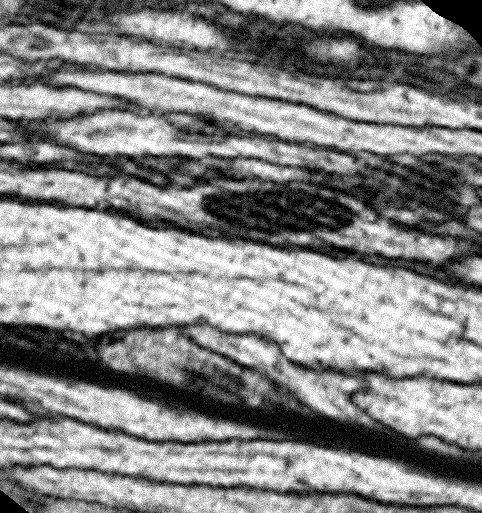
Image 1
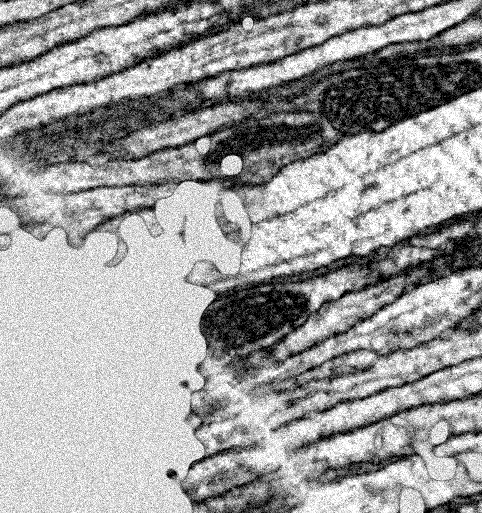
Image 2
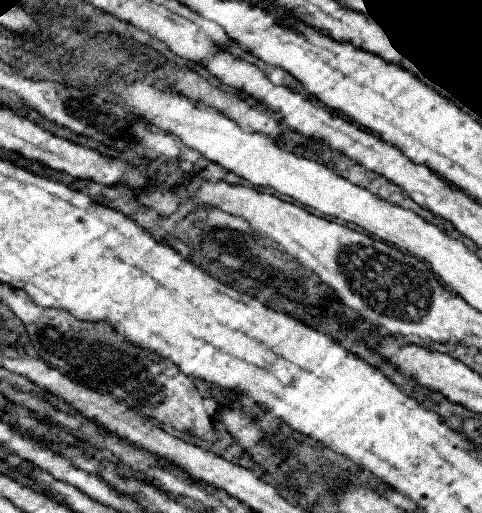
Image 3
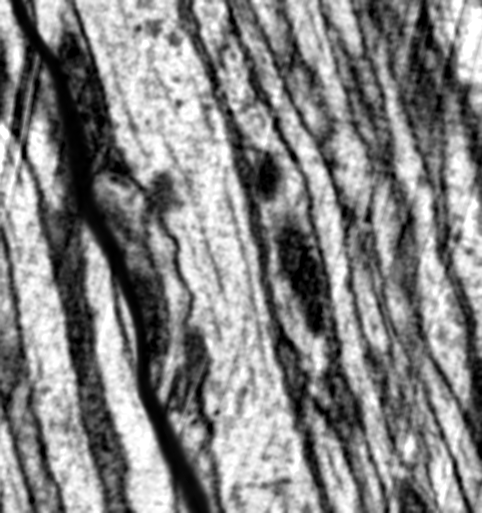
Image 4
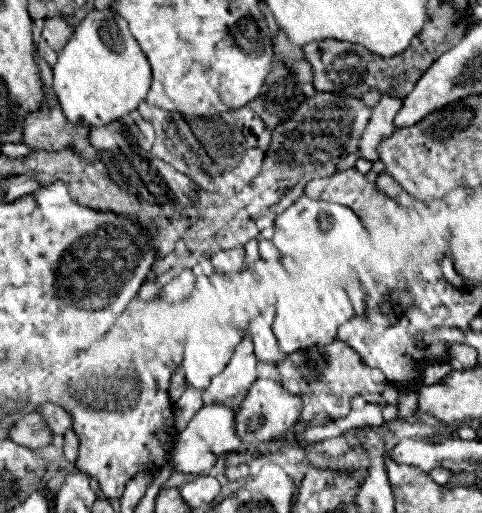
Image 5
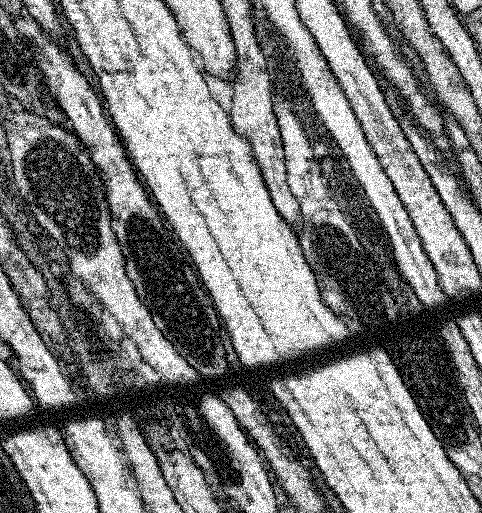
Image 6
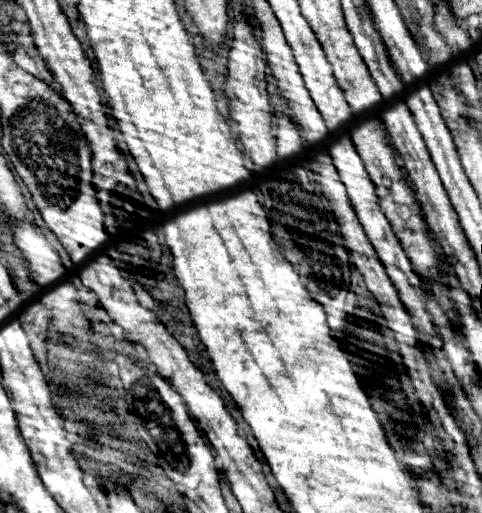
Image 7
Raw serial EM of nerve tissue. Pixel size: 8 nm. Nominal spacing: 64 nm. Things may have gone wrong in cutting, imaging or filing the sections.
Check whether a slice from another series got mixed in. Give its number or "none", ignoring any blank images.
5

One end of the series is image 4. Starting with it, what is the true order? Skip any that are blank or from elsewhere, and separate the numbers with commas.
4, 1, 2, 6, 7, 3

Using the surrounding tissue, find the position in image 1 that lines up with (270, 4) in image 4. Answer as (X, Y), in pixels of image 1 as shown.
(25, 128)

